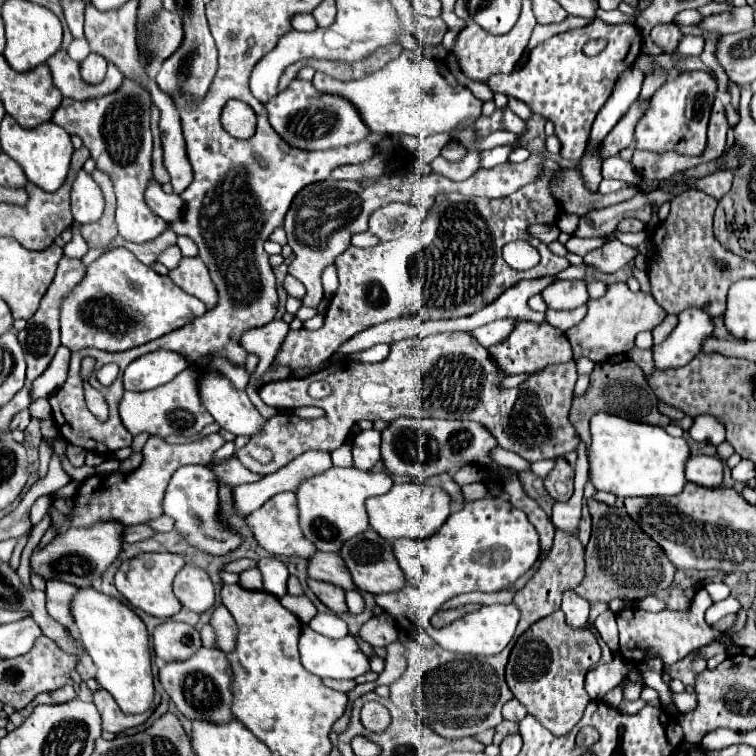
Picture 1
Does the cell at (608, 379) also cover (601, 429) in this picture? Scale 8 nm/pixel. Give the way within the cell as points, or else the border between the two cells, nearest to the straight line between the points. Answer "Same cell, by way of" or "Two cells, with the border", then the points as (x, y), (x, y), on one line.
Two cells, with the border (588, 452), (591, 441), (589, 421), (592, 419), (592, 416), (600, 412), (628, 416), (630, 420), (636, 422), (664, 427)

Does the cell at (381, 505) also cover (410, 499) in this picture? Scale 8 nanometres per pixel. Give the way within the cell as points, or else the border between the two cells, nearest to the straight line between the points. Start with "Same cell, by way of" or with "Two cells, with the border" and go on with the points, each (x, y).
Same cell, by way of (392, 506)

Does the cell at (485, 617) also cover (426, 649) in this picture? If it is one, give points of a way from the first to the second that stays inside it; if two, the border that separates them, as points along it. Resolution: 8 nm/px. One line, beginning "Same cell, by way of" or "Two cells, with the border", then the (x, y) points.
Two cells, with the border (425, 628), (425, 631), (436, 644), (450, 652), (459, 653), (459, 655), (495, 656), (505, 647), (508, 647), (509, 644)

